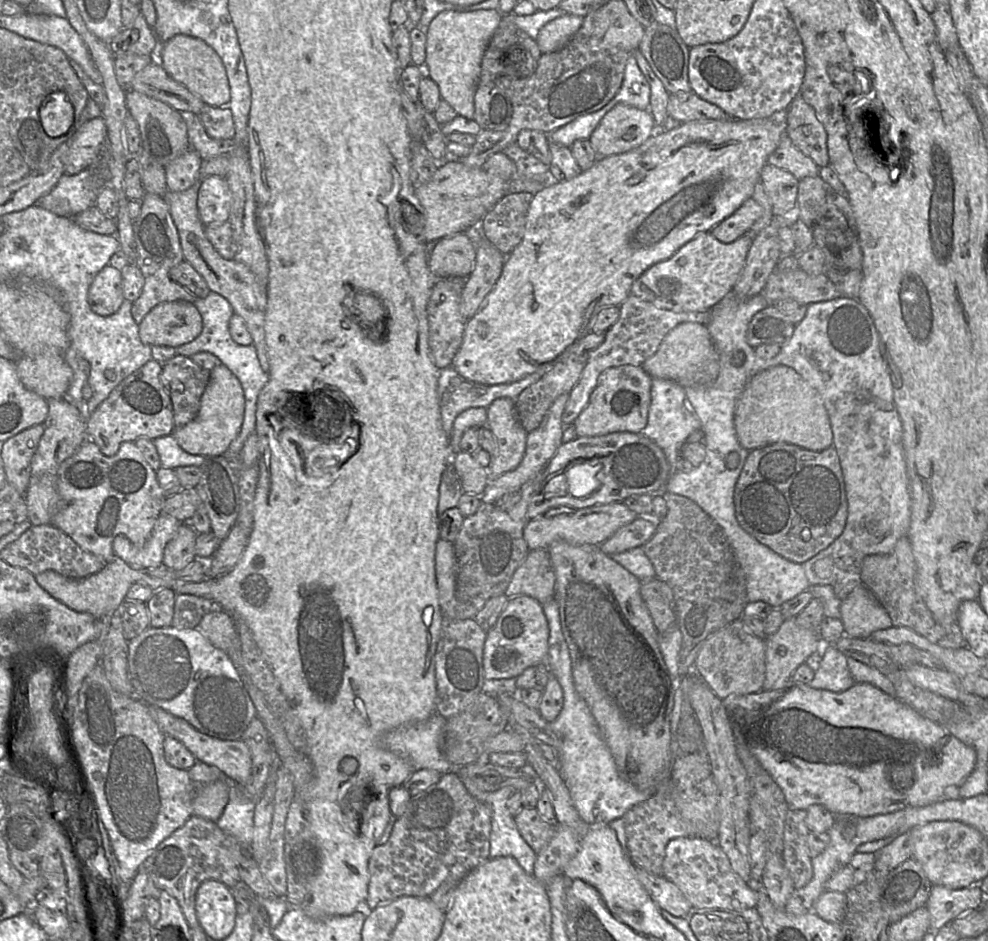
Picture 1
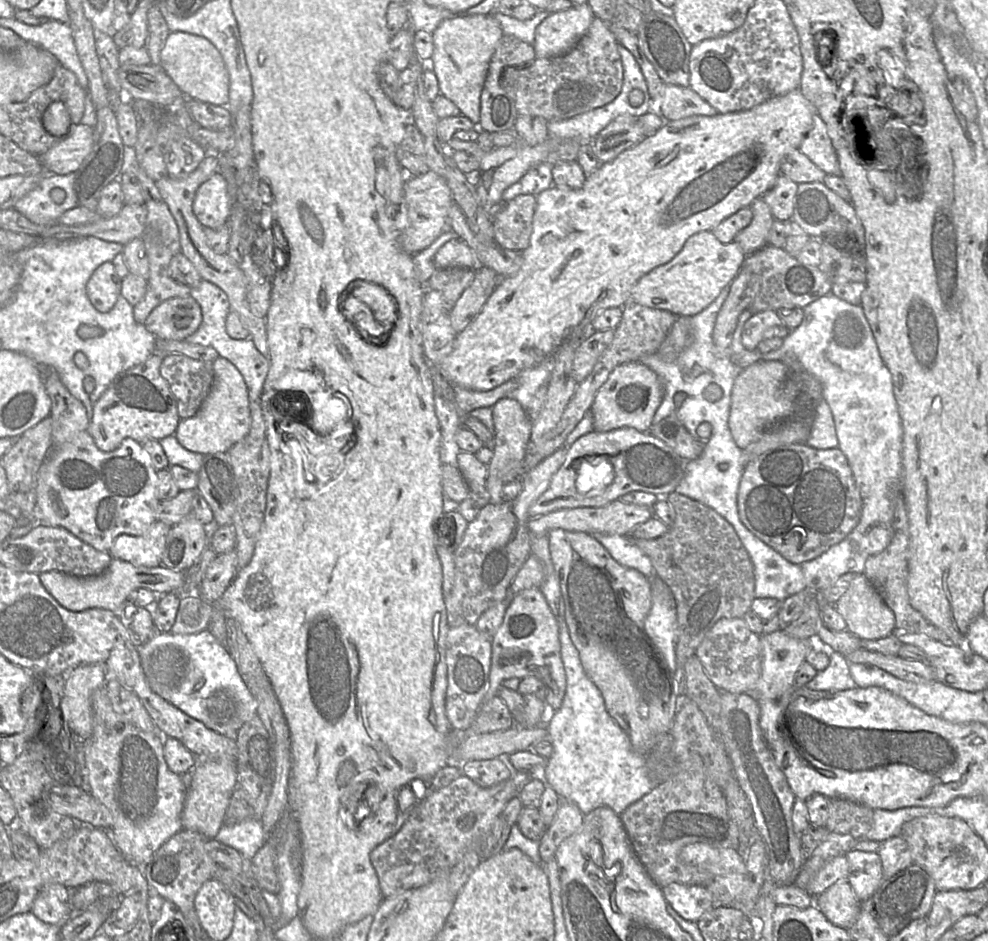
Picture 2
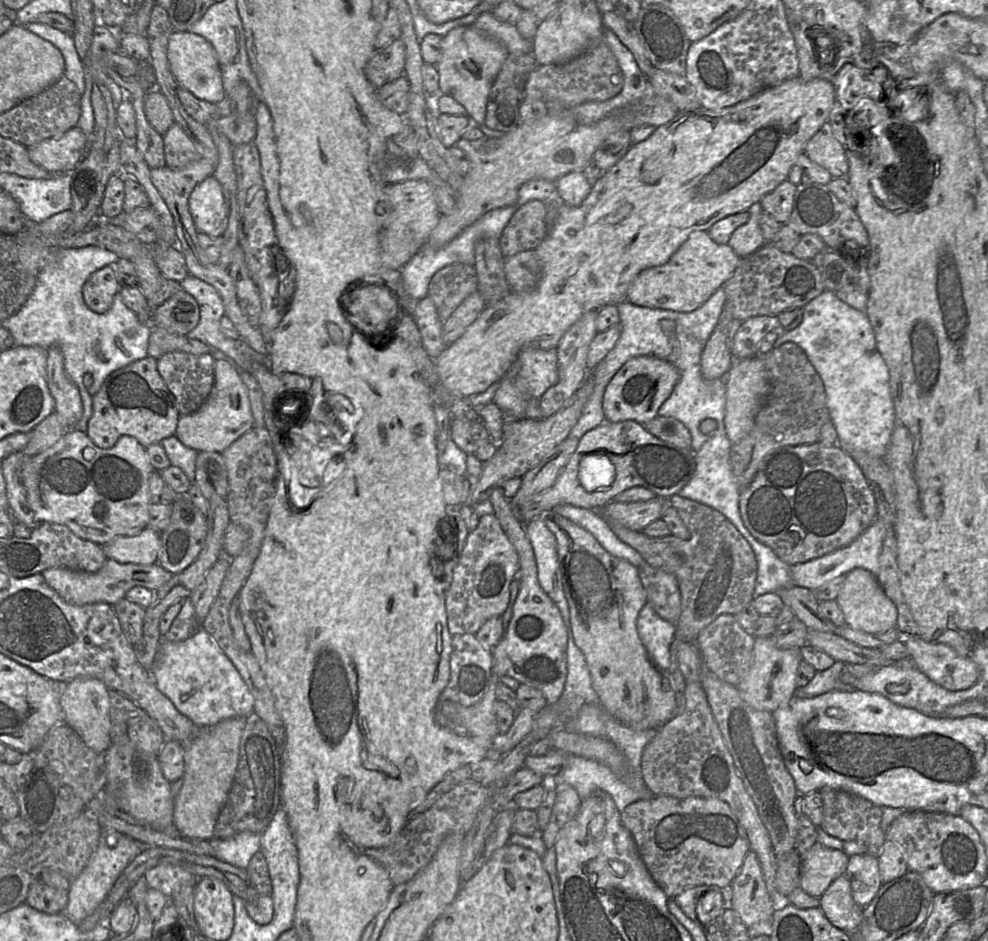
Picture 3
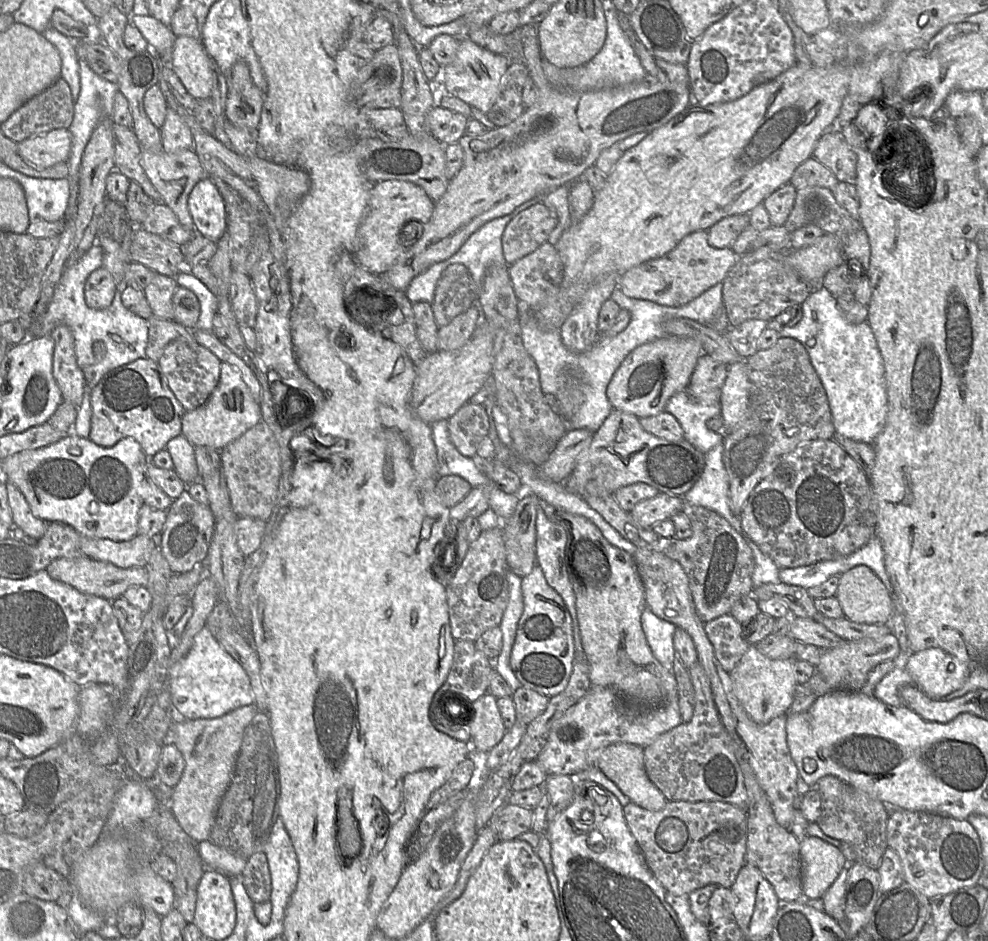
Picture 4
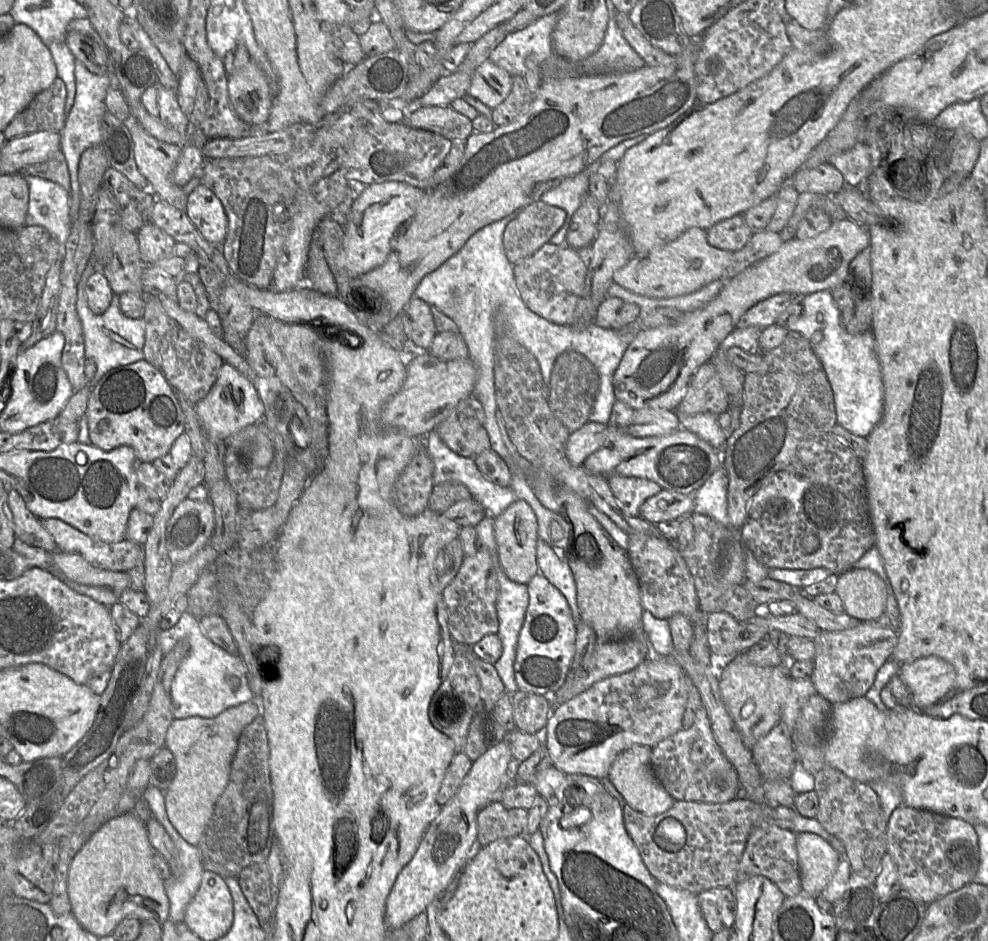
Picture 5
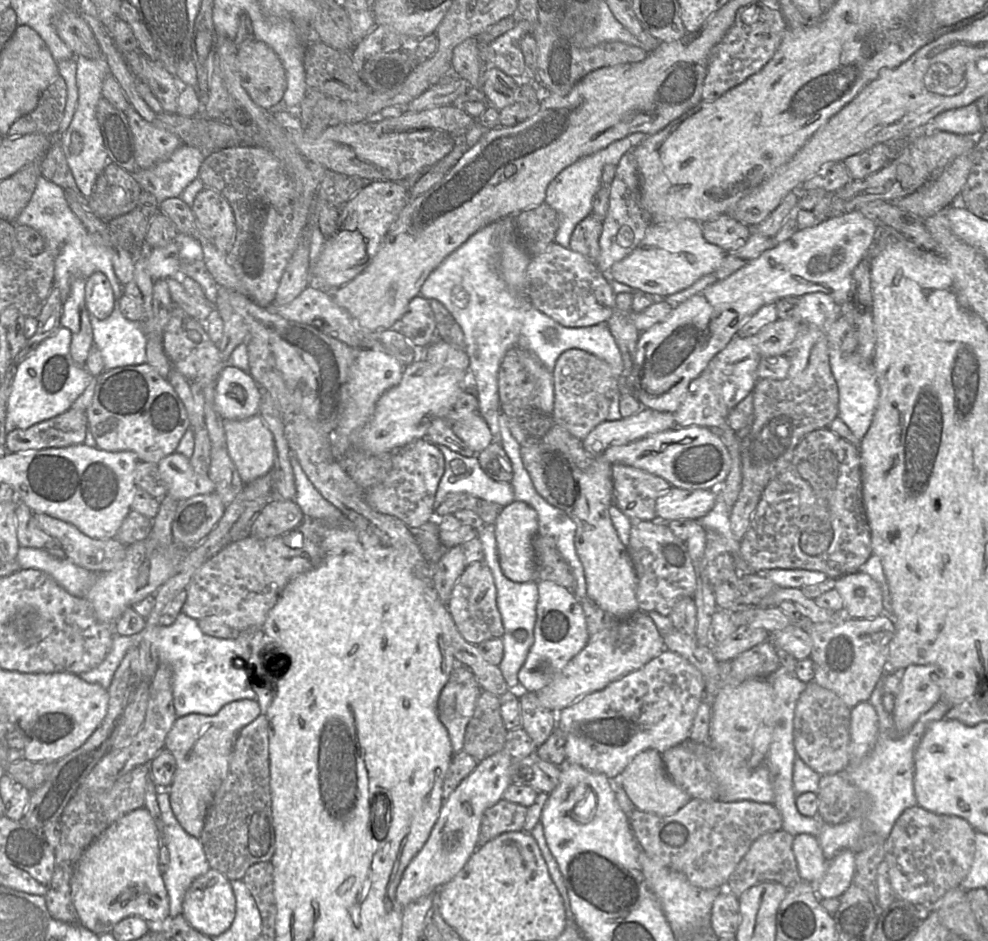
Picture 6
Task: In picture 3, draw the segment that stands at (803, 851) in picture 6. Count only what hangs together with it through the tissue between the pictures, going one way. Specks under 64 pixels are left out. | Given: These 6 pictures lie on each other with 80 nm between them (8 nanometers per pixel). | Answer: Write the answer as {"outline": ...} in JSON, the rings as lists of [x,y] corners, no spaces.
{"outline":[[[817,842],[802,858],[800,887],[807,894],[819,898],[836,878],[846,873],[848,860],[843,851],[826,848]]]}

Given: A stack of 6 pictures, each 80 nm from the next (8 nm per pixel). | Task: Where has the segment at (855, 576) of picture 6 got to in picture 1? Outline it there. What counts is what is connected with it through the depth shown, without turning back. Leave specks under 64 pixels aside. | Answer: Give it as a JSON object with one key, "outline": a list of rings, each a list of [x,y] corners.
{"outline":[[[863,584],[856,586],[845,599],[841,600],[840,613],[845,634],[851,637],[869,638],[875,631],[893,625],[888,612]]]}

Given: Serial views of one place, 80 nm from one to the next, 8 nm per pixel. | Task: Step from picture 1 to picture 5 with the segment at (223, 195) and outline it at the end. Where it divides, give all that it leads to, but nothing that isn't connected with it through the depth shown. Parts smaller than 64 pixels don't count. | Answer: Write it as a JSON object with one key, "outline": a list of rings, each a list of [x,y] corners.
{"outline":[[[203,184],[197,186],[188,196],[186,213],[205,240],[221,247],[227,236],[228,218],[211,189]]]}

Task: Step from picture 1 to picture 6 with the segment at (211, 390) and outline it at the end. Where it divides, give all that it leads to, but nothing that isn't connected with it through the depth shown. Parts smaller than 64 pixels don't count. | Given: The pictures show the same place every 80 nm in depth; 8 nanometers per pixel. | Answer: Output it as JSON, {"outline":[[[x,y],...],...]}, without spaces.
{"outline":[[[229,362],[216,380],[214,404],[223,420],[243,420],[259,414],[261,389],[252,376]]]}

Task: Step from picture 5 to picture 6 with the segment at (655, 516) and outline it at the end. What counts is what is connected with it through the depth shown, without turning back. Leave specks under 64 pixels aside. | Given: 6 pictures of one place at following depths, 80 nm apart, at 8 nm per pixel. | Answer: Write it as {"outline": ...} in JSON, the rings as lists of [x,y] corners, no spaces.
{"outline":[[[671,487],[656,500],[657,520],[670,522],[679,519],[699,521],[714,507],[716,493],[712,489],[685,490]]]}

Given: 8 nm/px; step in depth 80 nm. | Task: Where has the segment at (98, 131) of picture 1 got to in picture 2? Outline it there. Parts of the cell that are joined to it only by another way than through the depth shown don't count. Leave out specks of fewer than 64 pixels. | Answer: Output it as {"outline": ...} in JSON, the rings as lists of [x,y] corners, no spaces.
{"outline":[[[78,124],[70,136],[39,157],[49,173],[74,173],[92,150],[94,127]]]}

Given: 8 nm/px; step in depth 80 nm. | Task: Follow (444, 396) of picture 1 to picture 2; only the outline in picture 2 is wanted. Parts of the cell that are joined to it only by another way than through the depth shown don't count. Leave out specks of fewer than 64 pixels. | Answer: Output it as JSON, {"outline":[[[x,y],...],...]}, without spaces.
{"outline":[[[512,379],[488,391],[475,391],[454,386],[455,397],[453,400],[445,400],[440,395],[435,395],[435,413],[441,432],[440,460],[443,465],[451,465],[458,468],[457,456],[461,449],[456,442],[456,433],[463,424],[463,417],[469,414],[478,419],[493,435],[495,429],[492,419],[492,406],[502,398],[509,398],[517,386],[518,382],[516,379]]]}

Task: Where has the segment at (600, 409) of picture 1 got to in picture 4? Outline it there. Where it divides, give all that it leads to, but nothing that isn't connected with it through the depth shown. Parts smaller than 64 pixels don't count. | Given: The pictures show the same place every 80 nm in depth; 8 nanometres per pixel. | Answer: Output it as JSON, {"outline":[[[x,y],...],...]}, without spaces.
{"outline":[[[667,335],[638,346],[623,360],[608,384],[606,395],[612,409],[633,414],[639,419],[664,412],[670,397],[687,389],[703,353],[697,341],[676,335]]]}

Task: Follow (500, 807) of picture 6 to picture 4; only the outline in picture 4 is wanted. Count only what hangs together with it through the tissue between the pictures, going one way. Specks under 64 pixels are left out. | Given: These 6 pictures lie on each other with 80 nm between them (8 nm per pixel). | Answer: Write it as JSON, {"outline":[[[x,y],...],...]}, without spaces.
{"outline":[[[506,802],[491,818],[488,826],[494,828],[498,840],[511,840],[532,828],[533,809]]]}

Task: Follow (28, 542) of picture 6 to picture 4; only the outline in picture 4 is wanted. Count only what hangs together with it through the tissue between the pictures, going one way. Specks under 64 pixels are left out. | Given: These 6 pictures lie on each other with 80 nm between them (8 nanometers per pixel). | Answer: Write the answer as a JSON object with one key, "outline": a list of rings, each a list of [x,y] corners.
{"outline":[[[6,481],[6,488],[14,526],[37,540],[42,538],[46,531],[46,522],[32,513],[27,500],[15,484]]]}

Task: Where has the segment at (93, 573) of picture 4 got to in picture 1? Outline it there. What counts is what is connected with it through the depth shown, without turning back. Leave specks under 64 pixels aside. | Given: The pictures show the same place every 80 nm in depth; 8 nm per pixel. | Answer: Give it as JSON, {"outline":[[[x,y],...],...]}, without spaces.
{"outline":[[[115,558],[99,572],[83,579],[65,577],[55,571],[45,571],[35,576],[37,583],[52,597],[76,612],[86,612],[97,619],[109,618],[118,611],[126,598],[129,588],[135,583],[146,584],[152,590],[173,588],[177,584],[199,582],[205,578],[205,562],[195,559],[184,569],[176,571],[161,564],[154,569],[136,569],[128,565],[121,558]]]}

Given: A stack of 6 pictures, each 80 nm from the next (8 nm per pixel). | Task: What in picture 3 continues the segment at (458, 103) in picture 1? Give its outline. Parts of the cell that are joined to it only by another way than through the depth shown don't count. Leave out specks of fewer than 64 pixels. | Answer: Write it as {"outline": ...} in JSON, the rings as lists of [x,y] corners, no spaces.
{"outline":[[[472,25],[452,29],[442,37],[442,55],[435,65],[439,74],[439,90],[466,108],[467,115],[477,124],[484,124],[491,87],[509,55],[499,41]]]}

